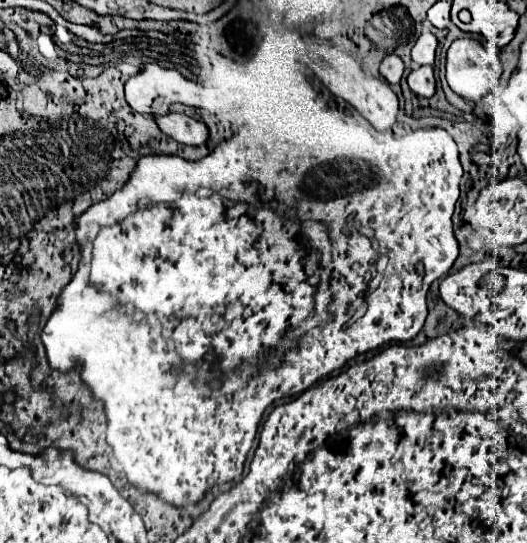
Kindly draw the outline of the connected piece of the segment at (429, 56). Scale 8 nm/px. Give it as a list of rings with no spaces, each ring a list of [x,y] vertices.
[[[425,31],[419,35],[415,47],[411,49],[411,59],[417,65],[433,65],[435,61],[435,49],[437,49],[437,39],[431,31]]]

